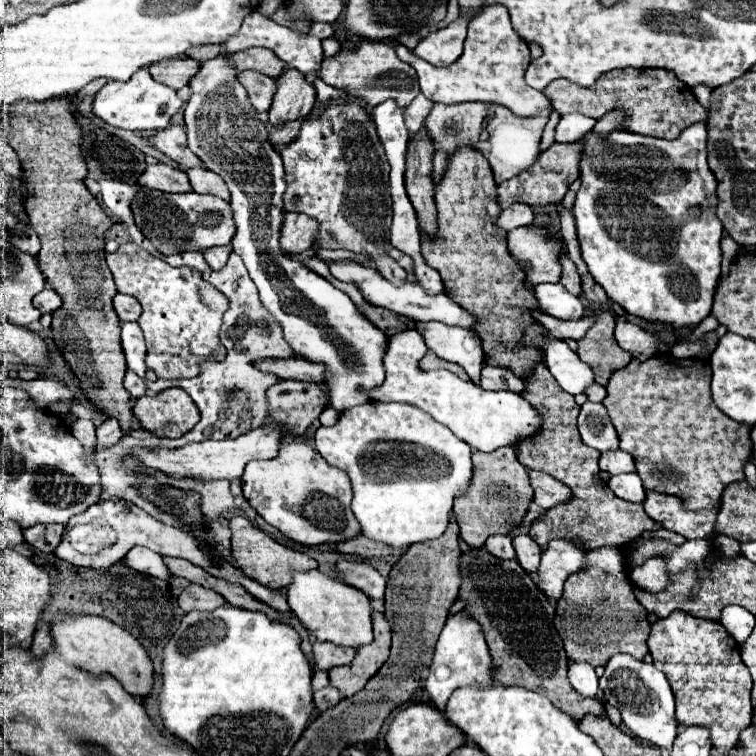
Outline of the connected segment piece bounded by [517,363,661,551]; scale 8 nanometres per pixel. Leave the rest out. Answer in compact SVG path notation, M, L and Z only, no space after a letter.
M539 363L533 371L533 375L525 381L527 389L521 393L529 403L535 405L535 409L543 415L543 427L535 439L527 439L517 447L517 459L529 469L545 471L559 481L567 483L571 489L575 489L575 499L571 503L547 509L543 519L537 519L531 525L529 535L537 541L541 549L547 549L549 541L553 539L567 539L573 541L577 547L583 547L585 551L615 545L621 547L625 543L631 543L633 539L641 537L645 531L657 531L661 529L659 523L651 521L647 513L643 511L641 503L627 503L609 489L607 483L599 477L599 451L587 447L577 431L577 415L579 405L573 401L573 395L567 395L555 377L547 371L543 363Z

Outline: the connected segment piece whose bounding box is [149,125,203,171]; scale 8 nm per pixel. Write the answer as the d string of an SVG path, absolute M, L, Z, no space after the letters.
M169 125L167 129L163 129L155 137L151 137L149 143L153 147L157 147L159 151L163 151L165 155L169 155L171 159L175 159L179 165L183 165L185 171L191 167L203 167L199 157L193 155L191 149L187 147L187 137L185 137L183 125Z

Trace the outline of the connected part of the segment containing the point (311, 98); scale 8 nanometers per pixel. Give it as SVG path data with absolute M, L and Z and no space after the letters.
M287 69L277 79L277 93L269 111L269 123L279 127L287 121L307 117L315 107L315 89L305 77L293 69Z

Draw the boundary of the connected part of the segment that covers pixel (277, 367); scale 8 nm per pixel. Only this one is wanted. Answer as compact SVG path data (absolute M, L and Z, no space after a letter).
M301 357L291 359L267 359L257 363L257 367L265 373L275 373L279 379L297 379L297 381L313 381L317 385L325 383L325 365L313 363Z

